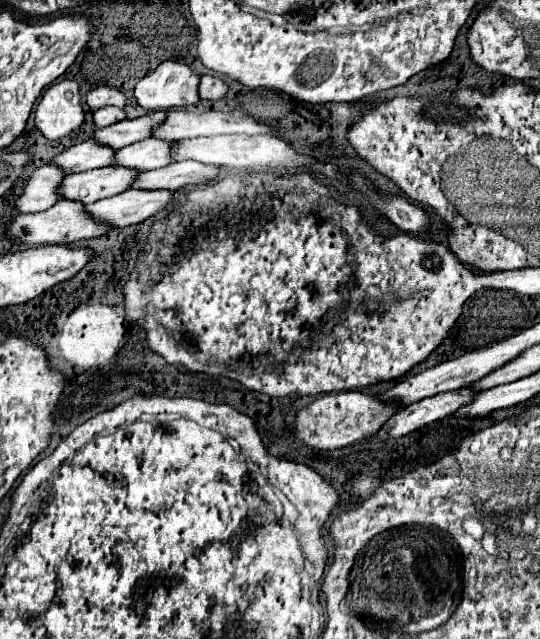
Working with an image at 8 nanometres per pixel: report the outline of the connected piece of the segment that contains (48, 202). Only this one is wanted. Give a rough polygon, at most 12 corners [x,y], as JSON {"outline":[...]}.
{"outline":[[36,168],[16,202],[18,212],[42,212],[58,202],[60,174]]}

